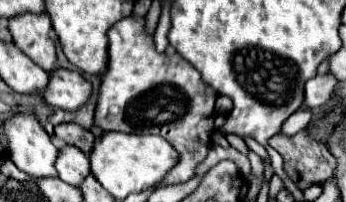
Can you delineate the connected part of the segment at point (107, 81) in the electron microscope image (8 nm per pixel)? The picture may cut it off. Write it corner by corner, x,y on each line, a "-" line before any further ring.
125,17
119,23
115,23
109,29
109,67
101,77
101,89
99,89
99,101
95,109
95,125
101,127
103,131
123,131
123,133
151,133
151,135
161,135
167,139
171,145
181,155
179,165
175,165
169,175
163,179
161,185
175,185
175,183
185,183
193,177
195,167
205,159
211,143
211,135
215,131
213,119
215,119
215,99
217,93
203,83
199,71
185,61
181,55
165,55
157,53
153,35
147,33
145,29
145,17

